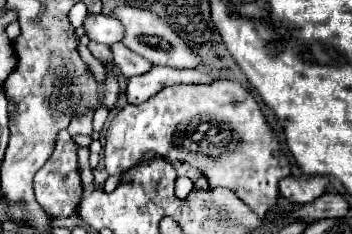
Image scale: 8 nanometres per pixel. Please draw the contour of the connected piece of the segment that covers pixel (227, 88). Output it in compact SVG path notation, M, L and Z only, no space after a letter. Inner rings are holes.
M217 80L207 86L171 86L143 104L123 108L113 118L105 136L105 170L109 174L123 174L149 150L169 162L179 160L191 164L207 178L211 190L217 186L233 190L259 218L269 218L273 214L279 198L279 180L291 174L291 162L279 138L273 134L273 128L267 124L259 102L245 86L231 80Z

